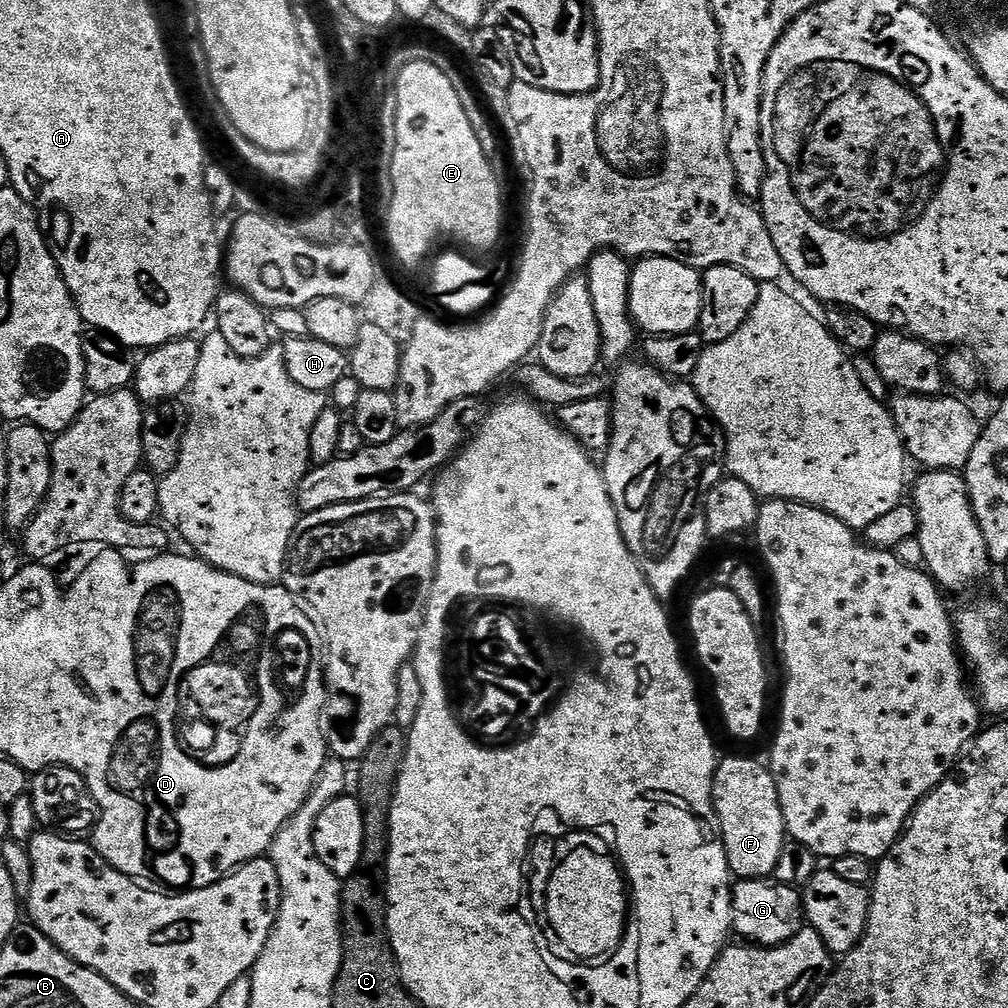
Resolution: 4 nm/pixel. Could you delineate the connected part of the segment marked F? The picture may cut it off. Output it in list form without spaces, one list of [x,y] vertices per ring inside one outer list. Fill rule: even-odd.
[[[744,756],[721,759],[716,765],[716,777],[712,779],[712,805],[716,807],[720,833],[724,836],[728,871],[740,880],[763,880],[771,877],[778,866],[778,856],[782,854],[786,843],[784,815],[771,771],[765,765],[763,768],[758,761],[747,760]]]

